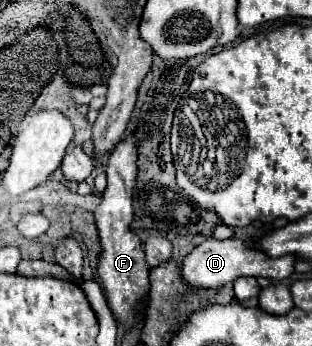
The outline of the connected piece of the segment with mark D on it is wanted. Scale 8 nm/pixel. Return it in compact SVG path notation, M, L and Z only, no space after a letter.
M206 239L194 251L182 261L182 277L192 287L204 287L204 289L220 289L226 283L232 283L238 277L266 277L272 281L282 281L294 273L296 255L284 255L280 259L268 257L264 251L246 245L240 239Z

